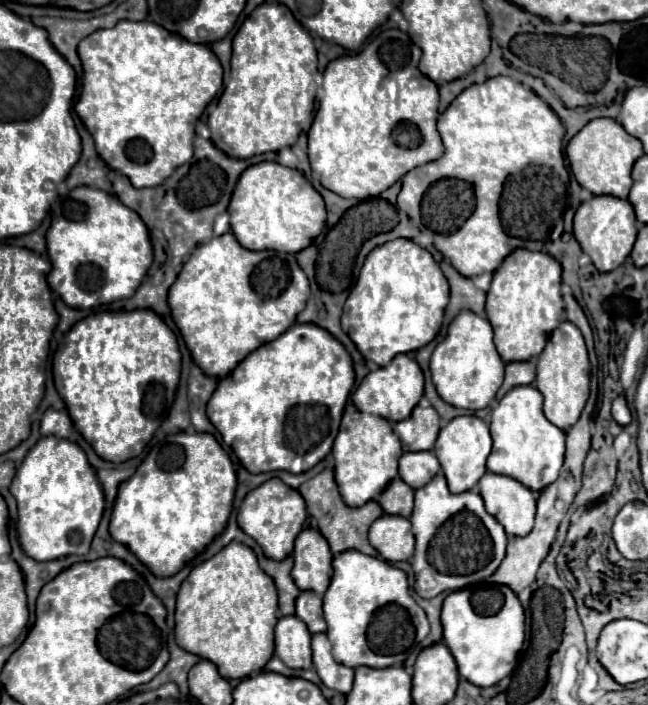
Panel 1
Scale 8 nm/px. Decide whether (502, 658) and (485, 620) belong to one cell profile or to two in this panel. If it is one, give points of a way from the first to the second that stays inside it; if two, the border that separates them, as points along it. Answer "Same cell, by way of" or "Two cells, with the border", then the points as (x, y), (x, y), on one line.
Same cell, by way of (491, 639)

